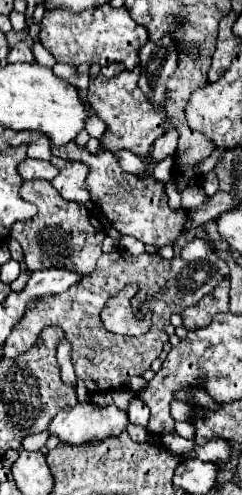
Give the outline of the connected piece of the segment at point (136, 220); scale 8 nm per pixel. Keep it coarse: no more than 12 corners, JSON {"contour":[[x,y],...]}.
{"contour":[[110,151],[52,155],[90,167],[94,205],[114,229],[156,247],[182,235],[164,185],[124,173]]}

